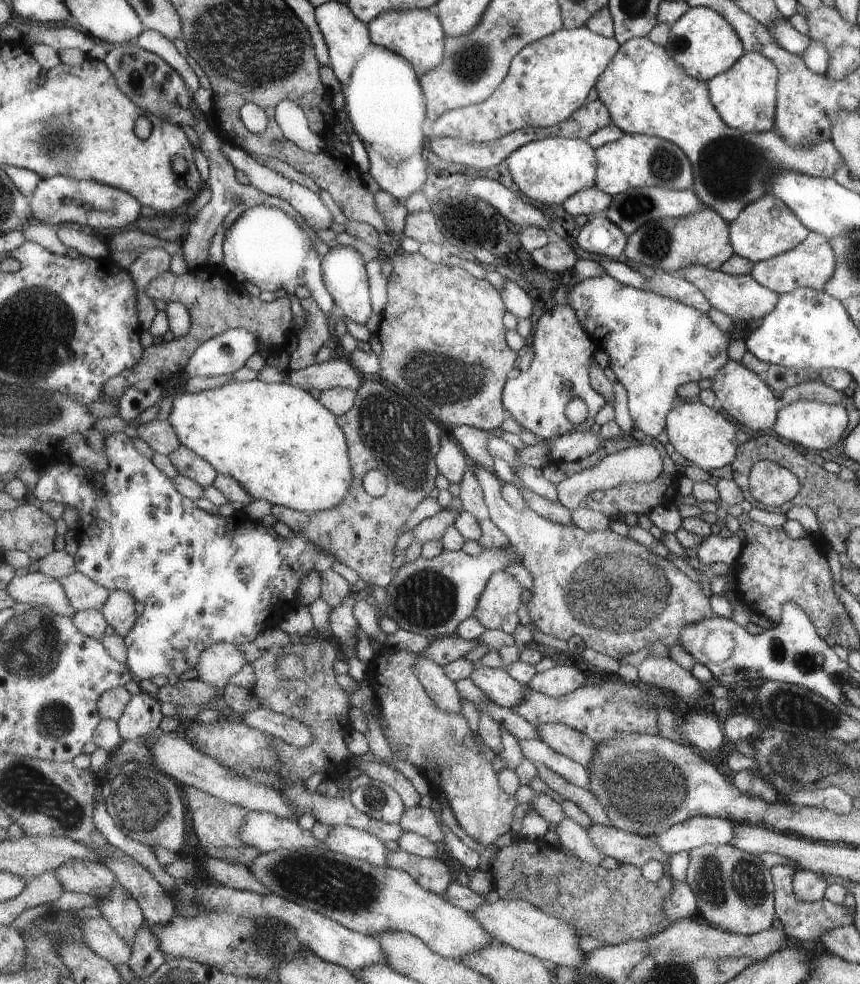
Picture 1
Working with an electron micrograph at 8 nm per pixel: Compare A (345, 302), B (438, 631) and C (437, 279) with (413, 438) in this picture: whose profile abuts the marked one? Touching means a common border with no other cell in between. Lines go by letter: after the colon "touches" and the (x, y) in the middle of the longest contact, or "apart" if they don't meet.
A: apart
B: touches (392, 580)
C: touches (394, 387)

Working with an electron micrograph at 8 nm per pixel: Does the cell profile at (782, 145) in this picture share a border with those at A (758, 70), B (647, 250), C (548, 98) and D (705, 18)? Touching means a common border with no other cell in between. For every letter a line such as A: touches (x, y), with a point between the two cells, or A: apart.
A: touches (722, 119)
B: touches (717, 213)
C: touches (608, 67)
D: touches (681, 66)

